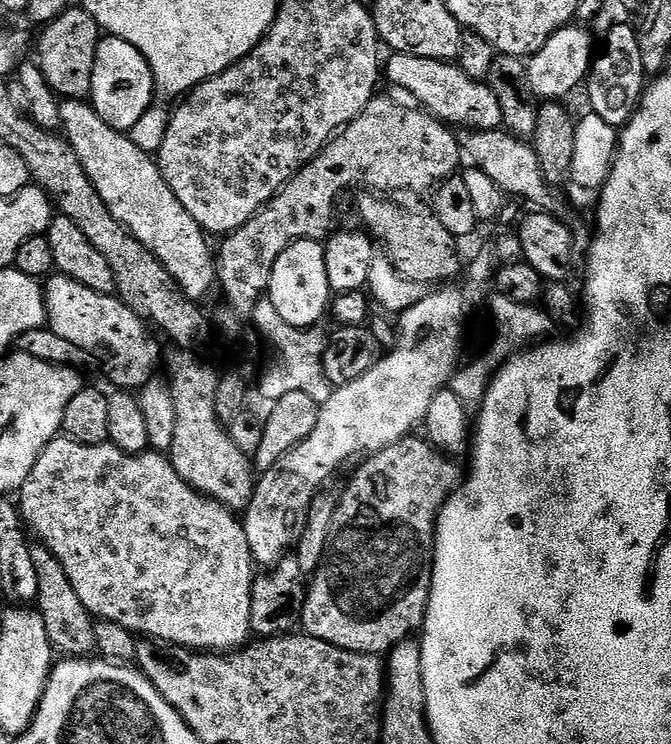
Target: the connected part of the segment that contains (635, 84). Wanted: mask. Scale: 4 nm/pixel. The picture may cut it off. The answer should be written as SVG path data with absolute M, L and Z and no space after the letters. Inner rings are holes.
M616 24L604 36L604 45L599 45L588 69L586 89L588 88L587 107L598 118L610 122L610 126L623 129L628 120L636 113L646 87L646 73L642 66L642 53L638 46L638 34L633 25Z

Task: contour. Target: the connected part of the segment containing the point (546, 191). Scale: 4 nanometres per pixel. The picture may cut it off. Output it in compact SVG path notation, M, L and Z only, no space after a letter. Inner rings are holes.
M468 130L463 135L459 137L463 159L471 167L492 178L504 194L509 197L517 196L518 199L533 204L531 206L533 209L543 210L557 218L567 217L567 206L555 196L557 193L554 188L543 177L538 154L527 139L517 138L507 130L495 132Z

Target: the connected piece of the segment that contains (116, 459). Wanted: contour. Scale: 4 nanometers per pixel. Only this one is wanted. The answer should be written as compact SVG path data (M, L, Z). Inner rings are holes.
M61 434L50 441L46 450L34 462L26 482L18 489L18 507L24 518L27 531L36 536L43 547L48 548L64 567L66 578L70 578L70 586L74 586L78 598L82 598L82 606L97 621L114 622L137 637L147 638L162 644L177 644L183 648L191 648L194 652L209 654L227 654L239 650L249 643L252 636L250 622L250 606L252 605L252 582L254 579L254 561L250 542L246 542L246 530L241 517L231 508L222 506L217 500L195 492L182 478L178 478L178 470L174 470L171 459L167 455L151 450L139 452L137 456L126 454L111 444L86 446L77 440L69 440Z

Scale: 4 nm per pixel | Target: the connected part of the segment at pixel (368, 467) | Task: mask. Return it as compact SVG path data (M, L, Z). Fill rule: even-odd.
M409 434L404 439L386 446L380 452L373 452L359 465L360 469L352 476L352 481L348 484L348 489L344 493L339 493L336 513L332 530L328 537L328 548L324 552L324 557L320 568L311 577L306 588L304 606L300 609L299 627L303 635L313 636L322 642L330 642L342 650L351 652L365 652L371 656L380 656L391 652L394 645L403 640L415 637L424 626L424 611L428 609L428 595L432 589L432 550L434 547L434 525L436 517L440 515L440 509L447 502L449 496L460 487L462 483L462 468L456 465L455 459L449 458L445 453L436 451L427 439L419 435Z

